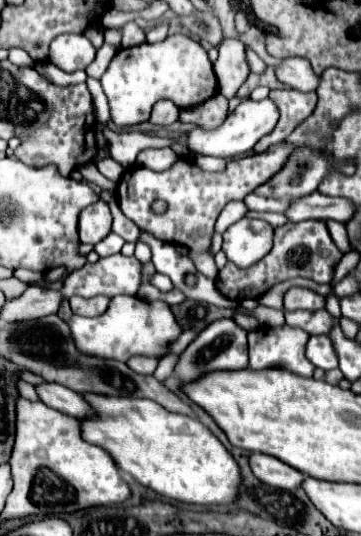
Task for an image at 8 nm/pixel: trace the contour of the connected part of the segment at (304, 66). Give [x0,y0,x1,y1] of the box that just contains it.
[275,56,319,92]

